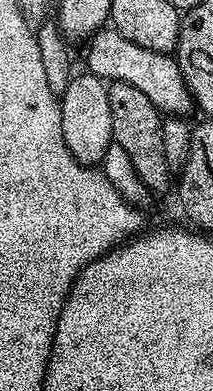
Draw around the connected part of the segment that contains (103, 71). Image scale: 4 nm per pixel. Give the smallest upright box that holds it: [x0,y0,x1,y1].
[85,29,192,116]

